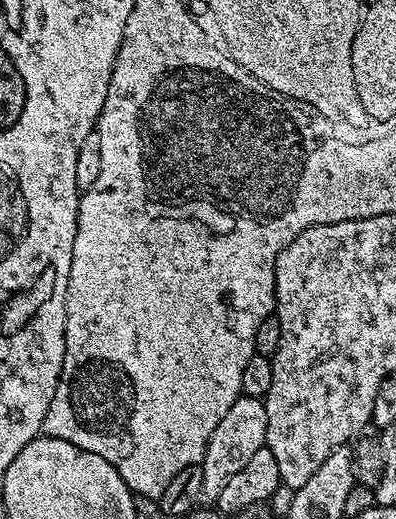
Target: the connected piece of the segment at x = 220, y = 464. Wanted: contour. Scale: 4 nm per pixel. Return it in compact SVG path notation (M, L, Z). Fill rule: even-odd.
M244 396L237 398L235 404L231 404L227 416L223 416L223 420L219 420L215 432L211 432L211 440L205 449L205 458L199 463L203 472L203 486L200 497L202 503L216 503L219 492L223 492L223 484L227 484L227 480L231 480L231 476L235 476L235 472L241 471L247 465L247 460L251 460L251 456L255 456L255 452L259 452L259 448L265 445L266 436L267 408L264 401L259 398Z

